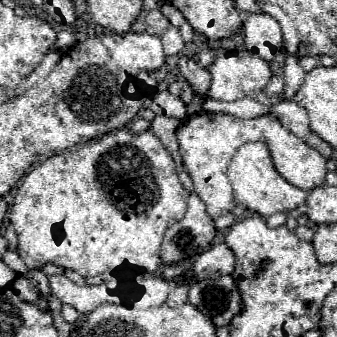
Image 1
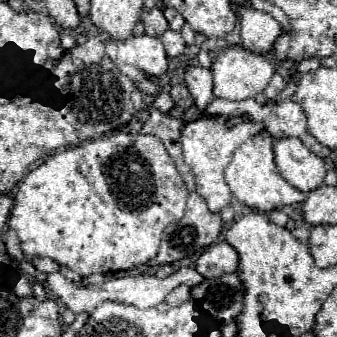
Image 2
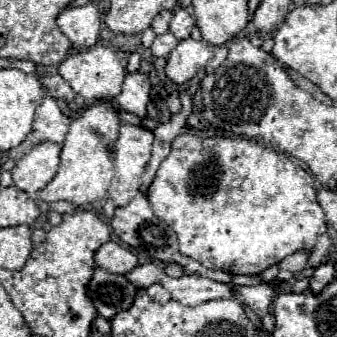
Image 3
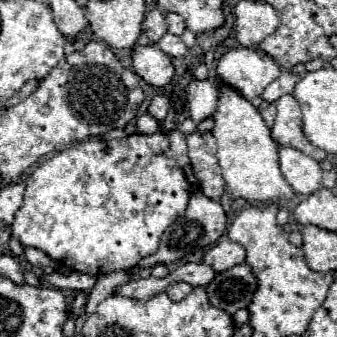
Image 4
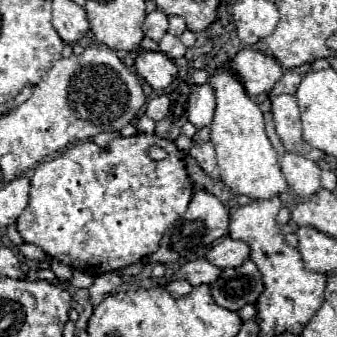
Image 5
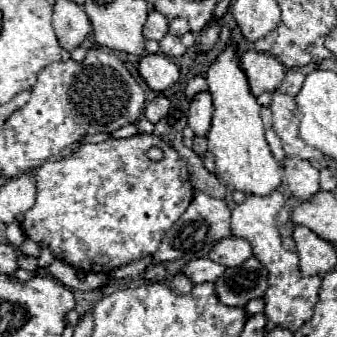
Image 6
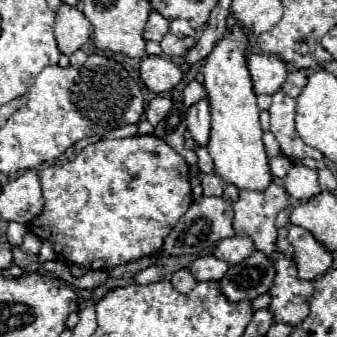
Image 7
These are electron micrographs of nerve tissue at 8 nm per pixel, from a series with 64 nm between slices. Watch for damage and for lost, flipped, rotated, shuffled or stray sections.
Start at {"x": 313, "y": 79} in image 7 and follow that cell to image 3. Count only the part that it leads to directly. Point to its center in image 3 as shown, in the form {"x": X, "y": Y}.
{"x": 8, "y": 105}

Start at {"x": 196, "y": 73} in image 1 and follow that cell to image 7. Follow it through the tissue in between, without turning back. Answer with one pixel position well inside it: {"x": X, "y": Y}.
{"x": 198, "y": 117}

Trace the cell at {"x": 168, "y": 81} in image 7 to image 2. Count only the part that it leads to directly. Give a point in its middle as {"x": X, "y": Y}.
{"x": 147, "y": 53}

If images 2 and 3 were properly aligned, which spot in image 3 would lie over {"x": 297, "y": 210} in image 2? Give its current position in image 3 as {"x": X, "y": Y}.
{"x": 39, "y": 210}

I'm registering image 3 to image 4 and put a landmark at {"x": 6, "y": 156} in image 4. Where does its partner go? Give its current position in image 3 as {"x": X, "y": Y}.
{"x": 330, "y": 156}

